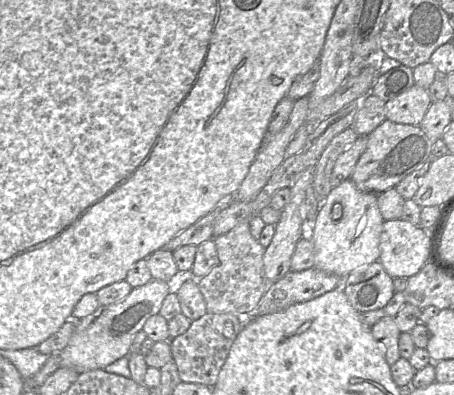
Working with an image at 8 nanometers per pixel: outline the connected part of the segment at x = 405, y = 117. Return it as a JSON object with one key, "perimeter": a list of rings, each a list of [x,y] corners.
{"perimeter":[[[415,84],[386,102],[386,119],[399,124],[420,125],[431,103],[428,89]]]}

